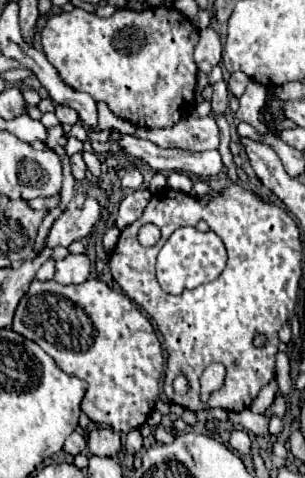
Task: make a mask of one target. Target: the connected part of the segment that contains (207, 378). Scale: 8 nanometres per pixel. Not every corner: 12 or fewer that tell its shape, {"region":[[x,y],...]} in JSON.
{"region":[[212,363],[201,376],[201,400],[223,385],[226,369]]}

